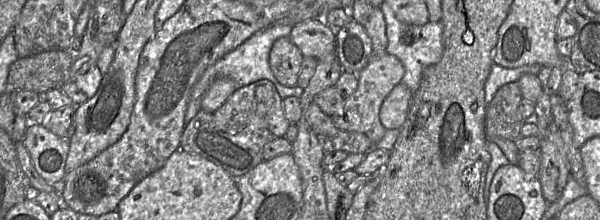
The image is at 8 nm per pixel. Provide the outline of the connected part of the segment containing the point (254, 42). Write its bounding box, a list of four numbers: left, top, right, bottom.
[185,24,303,125]

